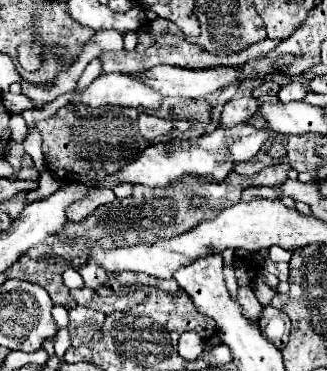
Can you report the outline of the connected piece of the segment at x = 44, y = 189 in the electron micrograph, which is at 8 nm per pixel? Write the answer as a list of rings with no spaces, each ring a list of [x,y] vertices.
[[[46,171],[39,177],[39,188],[31,191],[26,196],[27,204],[37,201],[39,198],[46,198],[55,193],[61,185],[60,180],[51,171]]]

